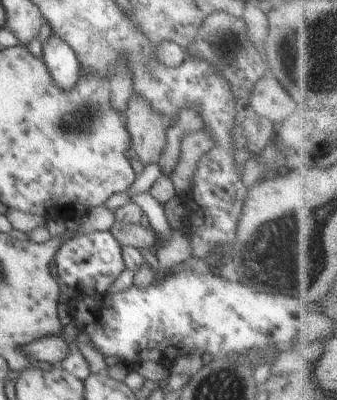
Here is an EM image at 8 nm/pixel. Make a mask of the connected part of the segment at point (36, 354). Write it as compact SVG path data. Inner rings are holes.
M53 334L26 344L24 353L27 354L31 364L41 361L59 366L62 359L65 359L69 353L69 345L63 337Z

